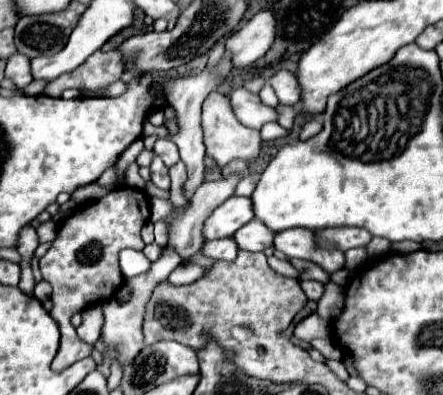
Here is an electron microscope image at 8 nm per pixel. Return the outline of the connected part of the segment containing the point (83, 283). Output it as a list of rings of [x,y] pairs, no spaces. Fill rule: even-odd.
[[[119,186],[107,196],[73,210],[65,216],[57,226],[57,238],[47,254],[39,262],[39,270],[43,280],[53,286],[51,294],[51,316],[59,324],[61,330],[61,346],[51,364],[55,372],[71,366],[73,362],[87,358],[93,346],[81,342],[76,328],[71,324],[71,316],[75,312],[83,312],[89,306],[103,304],[115,296],[115,292],[123,286],[123,274],[119,268],[119,252],[123,248],[143,248],[141,228],[151,216],[151,200],[143,190]]]

